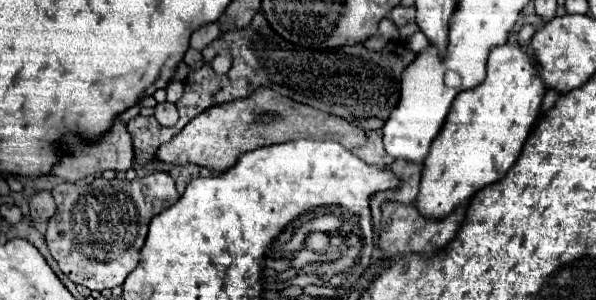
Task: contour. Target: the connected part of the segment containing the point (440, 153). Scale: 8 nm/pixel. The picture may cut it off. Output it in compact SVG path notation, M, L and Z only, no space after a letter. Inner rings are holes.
M516 38L494 46L486 62L484 82L454 98L448 122L432 142L416 198L418 210L428 218L442 218L470 200L480 188L498 182L522 152L530 128L540 114L544 94L546 84L528 50Z

